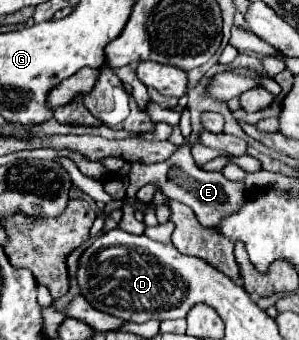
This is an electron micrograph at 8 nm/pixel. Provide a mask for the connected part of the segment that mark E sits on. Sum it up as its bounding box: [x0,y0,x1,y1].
[118,107,246,234]

